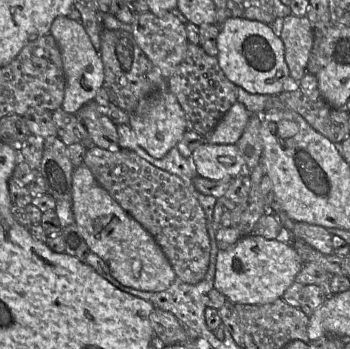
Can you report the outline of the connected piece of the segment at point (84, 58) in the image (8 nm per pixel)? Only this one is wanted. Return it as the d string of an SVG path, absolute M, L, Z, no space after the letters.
M57 16L52 22L50 34L60 49L65 75L64 98L61 108L67 113L76 114L80 108L94 100L98 90L103 87L103 62L82 24L68 16Z

